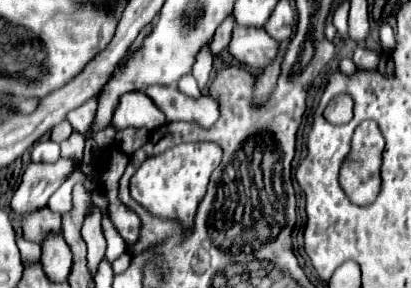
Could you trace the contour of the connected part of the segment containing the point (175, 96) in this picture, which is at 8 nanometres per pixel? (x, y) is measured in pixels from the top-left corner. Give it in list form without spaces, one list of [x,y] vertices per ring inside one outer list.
[[[177,85],[171,87],[147,87],[145,91],[153,103],[167,113],[167,119],[175,121],[195,121],[201,127],[211,127],[219,117],[219,107],[207,95],[199,99],[179,93]]]

